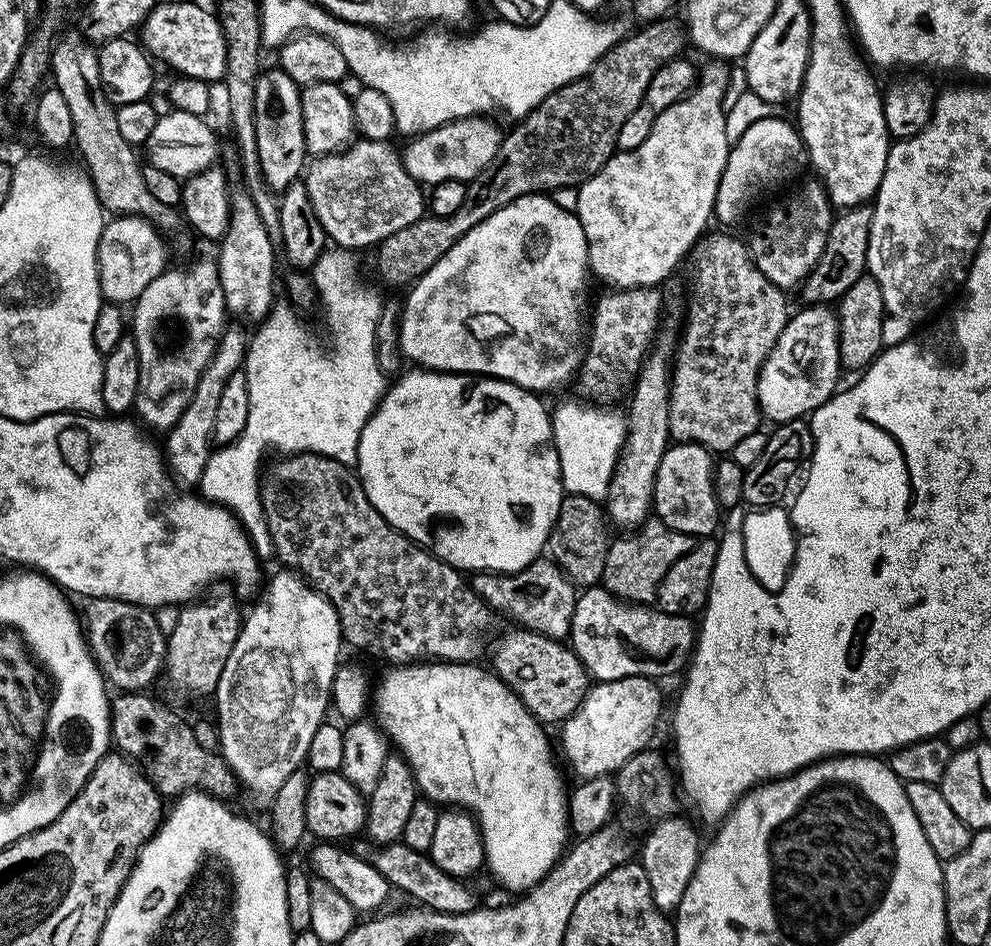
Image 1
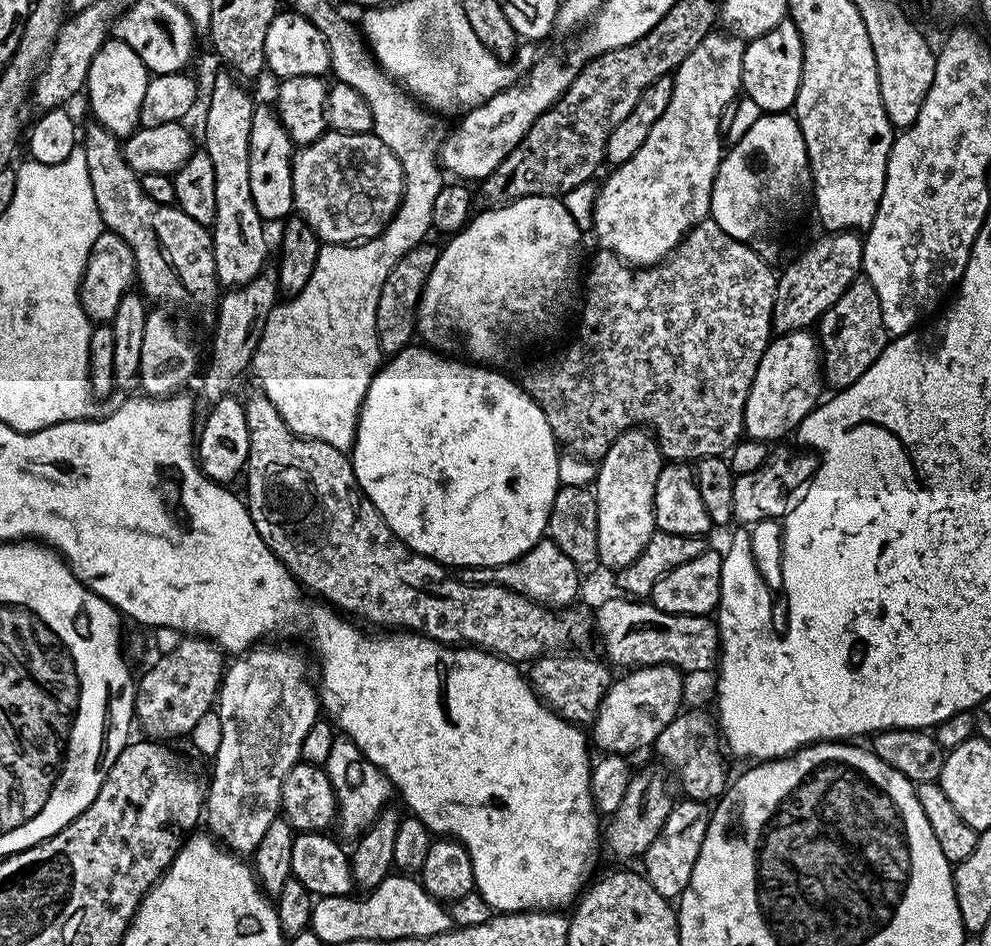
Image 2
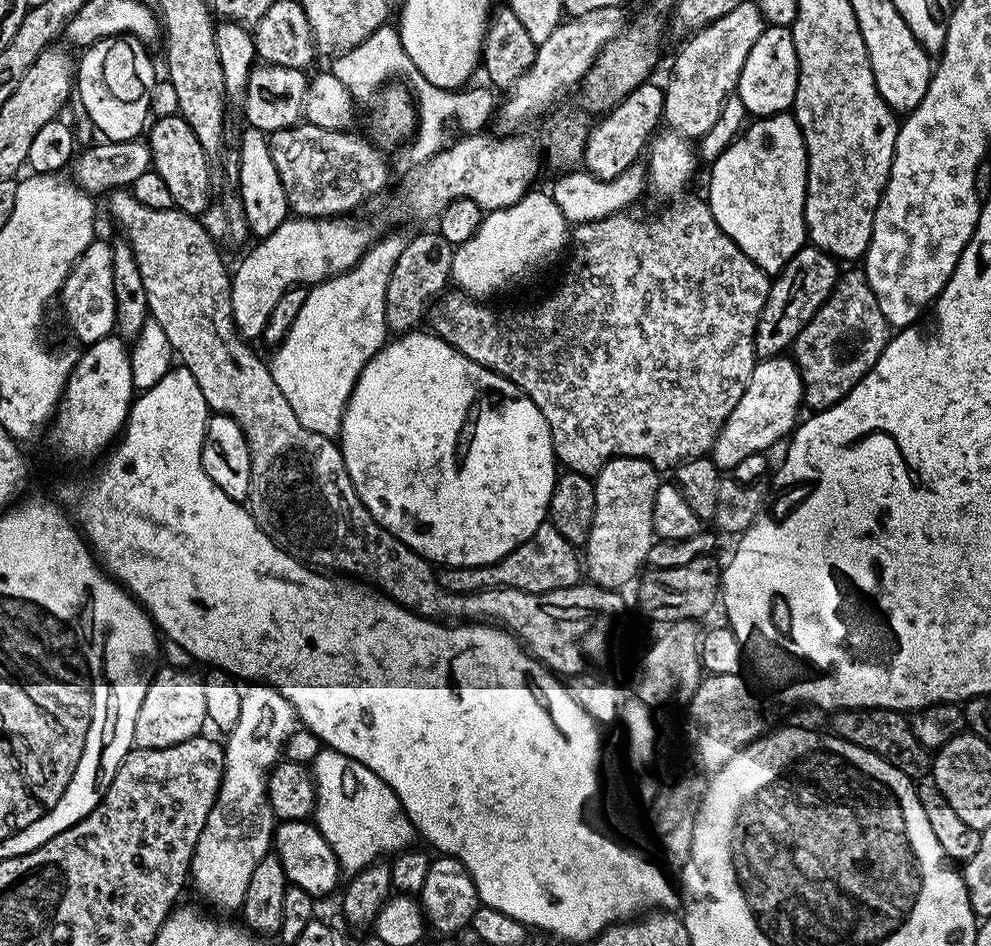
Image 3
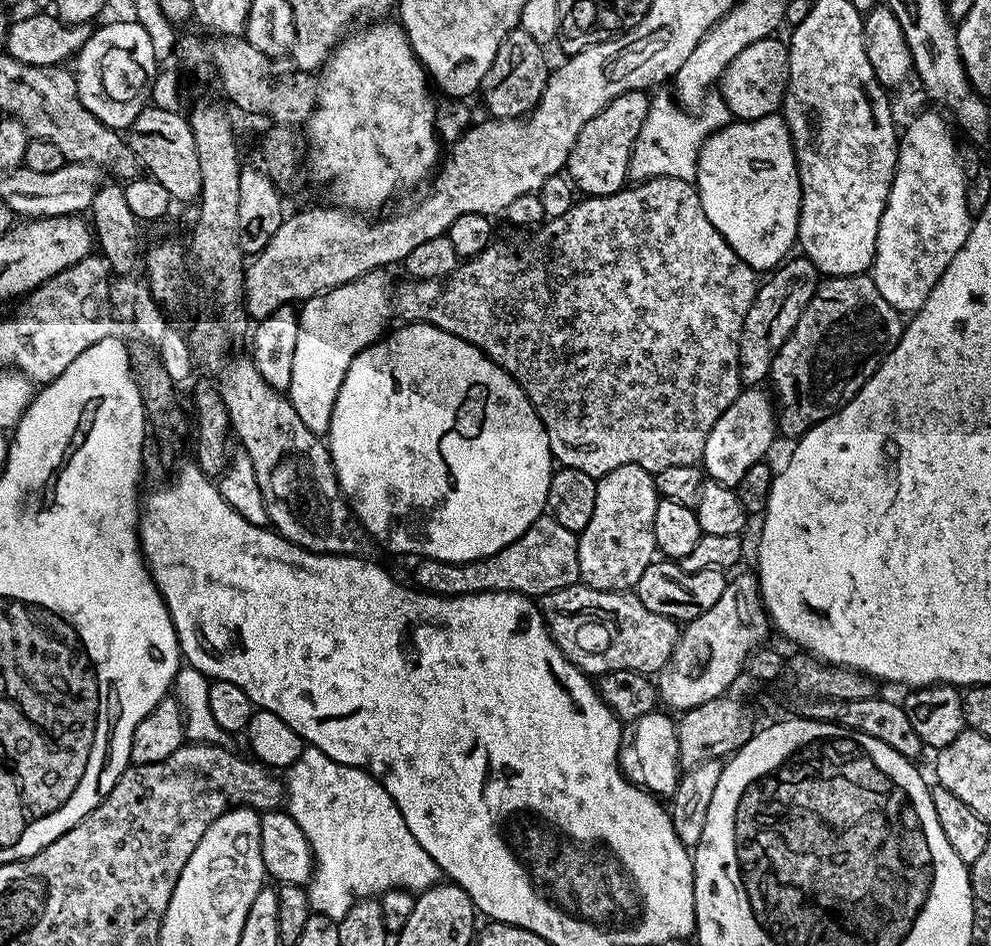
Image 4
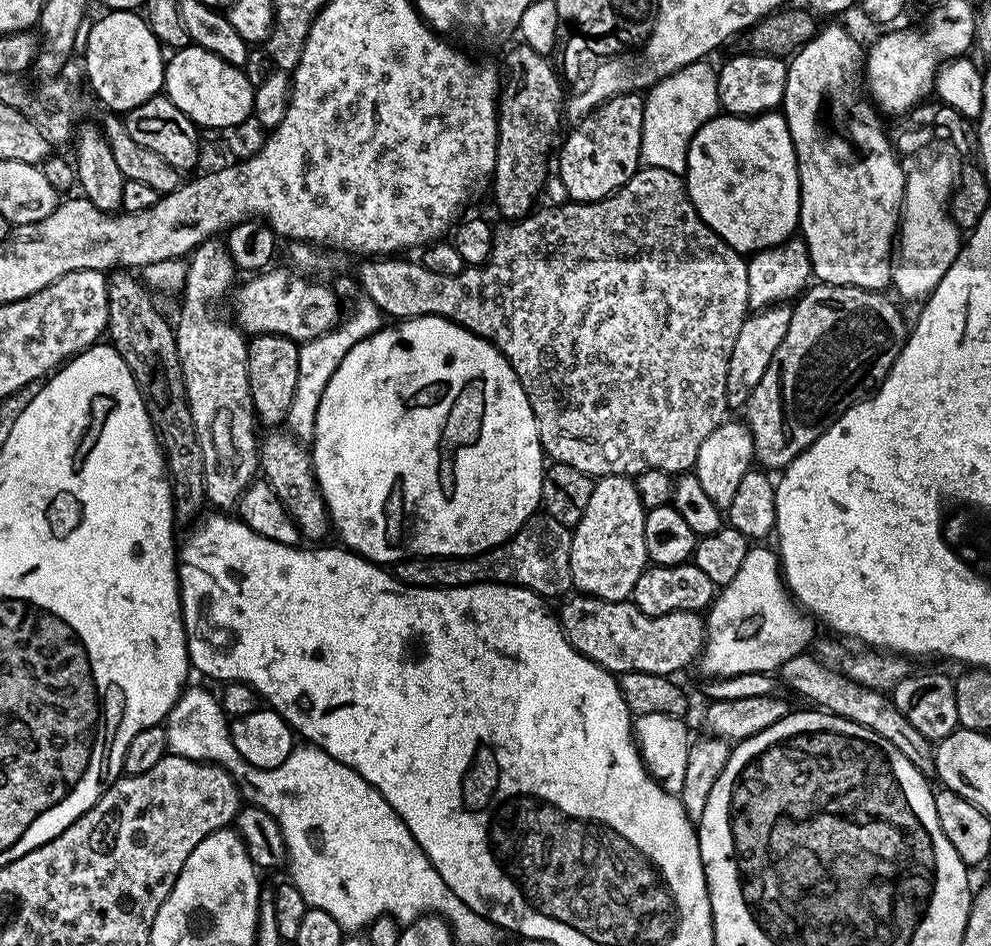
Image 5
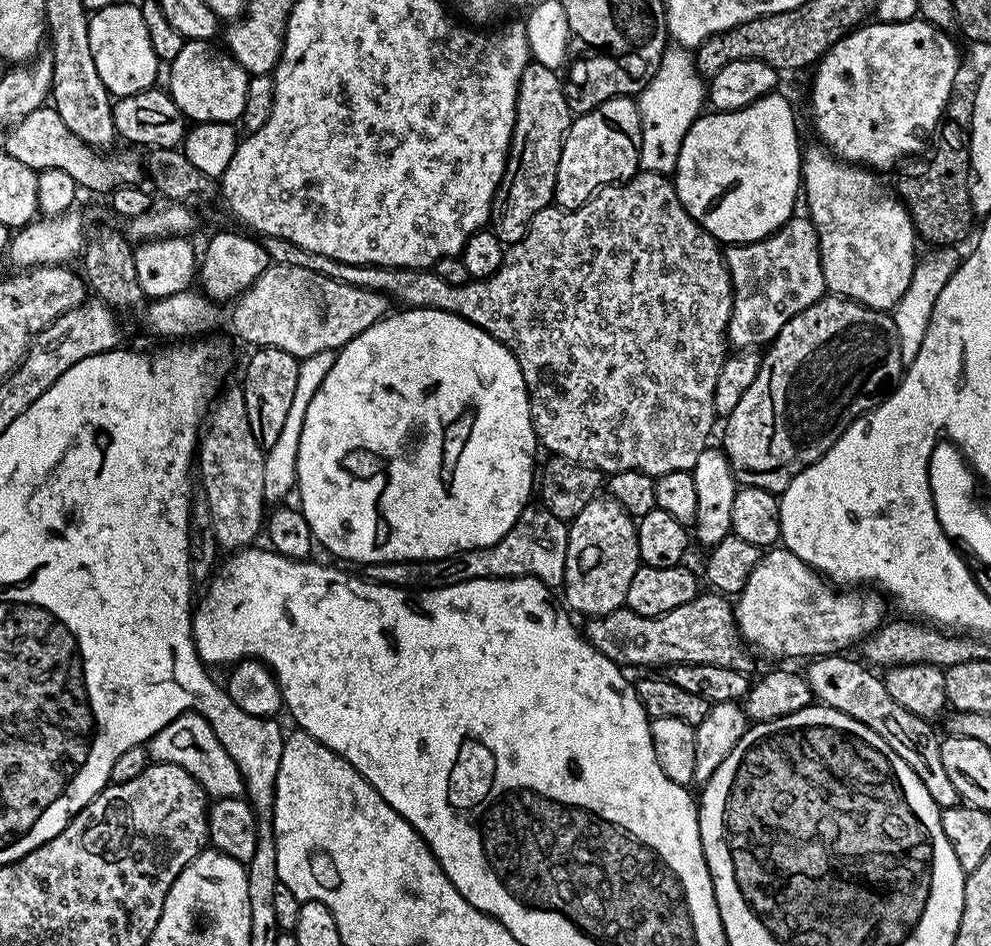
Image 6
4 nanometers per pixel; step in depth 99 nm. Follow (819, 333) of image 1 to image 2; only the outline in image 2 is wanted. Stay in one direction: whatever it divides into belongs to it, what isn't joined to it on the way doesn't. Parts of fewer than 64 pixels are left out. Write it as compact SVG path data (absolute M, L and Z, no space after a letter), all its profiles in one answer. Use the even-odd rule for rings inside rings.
M808 330L777 335L762 354L762 362L758 362L758 370L746 398L744 430L747 439L780 442L787 432L795 433L801 422L817 407L821 399L820 388L822 349L819 339Z

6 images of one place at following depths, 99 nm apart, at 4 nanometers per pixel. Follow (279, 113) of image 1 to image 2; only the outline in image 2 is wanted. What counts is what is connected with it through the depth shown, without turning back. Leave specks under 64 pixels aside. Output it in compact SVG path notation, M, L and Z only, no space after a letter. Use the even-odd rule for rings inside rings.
M257 107L255 111L253 111L252 125L250 126L250 194L254 197L254 206L258 210L258 214L266 222L280 219L280 221L283 221L285 218L293 215L294 209L291 190L293 153L294 145L280 117L276 115L271 107Z

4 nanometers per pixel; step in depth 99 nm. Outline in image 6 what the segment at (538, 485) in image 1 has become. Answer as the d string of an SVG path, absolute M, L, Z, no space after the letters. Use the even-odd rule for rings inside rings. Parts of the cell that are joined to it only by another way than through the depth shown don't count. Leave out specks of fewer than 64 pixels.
M433 308L396 311L362 330L362 334L336 352L330 374L322 378L322 386L318 386L314 398L310 398L310 406L306 406L306 422L302 422L302 438L298 440L294 488L300 491L298 507L306 522L310 522L312 539L330 555L353 560L359 566L399 560L441 560L466 550L494 546L514 526L522 510L529 507L528 495L534 492L532 455L538 449L538 437L532 426L528 387L512 351L461 316Z

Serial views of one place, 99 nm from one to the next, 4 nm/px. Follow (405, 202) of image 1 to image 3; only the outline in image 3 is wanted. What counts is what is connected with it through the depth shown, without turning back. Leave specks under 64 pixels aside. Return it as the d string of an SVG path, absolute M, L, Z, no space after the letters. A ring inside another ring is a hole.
M301 122L269 135L271 158L282 181L289 209L297 217L347 217L387 186L387 162L370 141L354 133Z

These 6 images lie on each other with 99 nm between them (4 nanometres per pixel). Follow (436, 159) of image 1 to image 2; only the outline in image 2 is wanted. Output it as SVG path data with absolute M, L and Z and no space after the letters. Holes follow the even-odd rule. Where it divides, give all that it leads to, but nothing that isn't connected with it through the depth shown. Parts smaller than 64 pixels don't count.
M540 60L529 70L524 84L513 83L494 94L486 103L467 109L459 117L460 125L448 137L443 137L439 147L438 160L443 171L448 174L453 172L456 175L453 177L464 182L486 179L499 166L502 158L506 158L506 154L522 142L536 119L566 91L576 74L575 67L567 68L556 60Z

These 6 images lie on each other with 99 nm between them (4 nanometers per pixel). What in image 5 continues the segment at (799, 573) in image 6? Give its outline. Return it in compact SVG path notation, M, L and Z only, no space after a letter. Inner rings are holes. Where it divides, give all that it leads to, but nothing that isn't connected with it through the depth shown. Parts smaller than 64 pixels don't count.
M749 547L746 559L738 570L738 575L729 584L717 591L706 612L706 635L704 648L699 654L698 665L708 678L733 676L734 674L754 674L755 672L775 673L789 658L808 652L817 639L818 624L796 603L788 585L784 583L784 573L780 557L771 547Z

